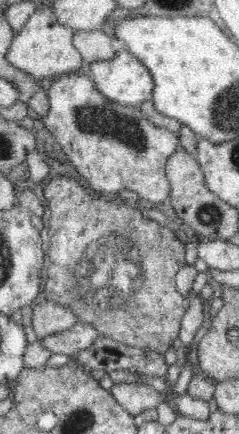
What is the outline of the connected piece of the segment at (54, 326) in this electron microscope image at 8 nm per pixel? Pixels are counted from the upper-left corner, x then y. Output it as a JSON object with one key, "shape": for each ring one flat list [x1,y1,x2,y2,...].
{"shape":[[39,299,33,303,31,325,36,333,37,341,48,334,54,334,70,327,77,322,77,317,70,310,63,309,56,302]]}

